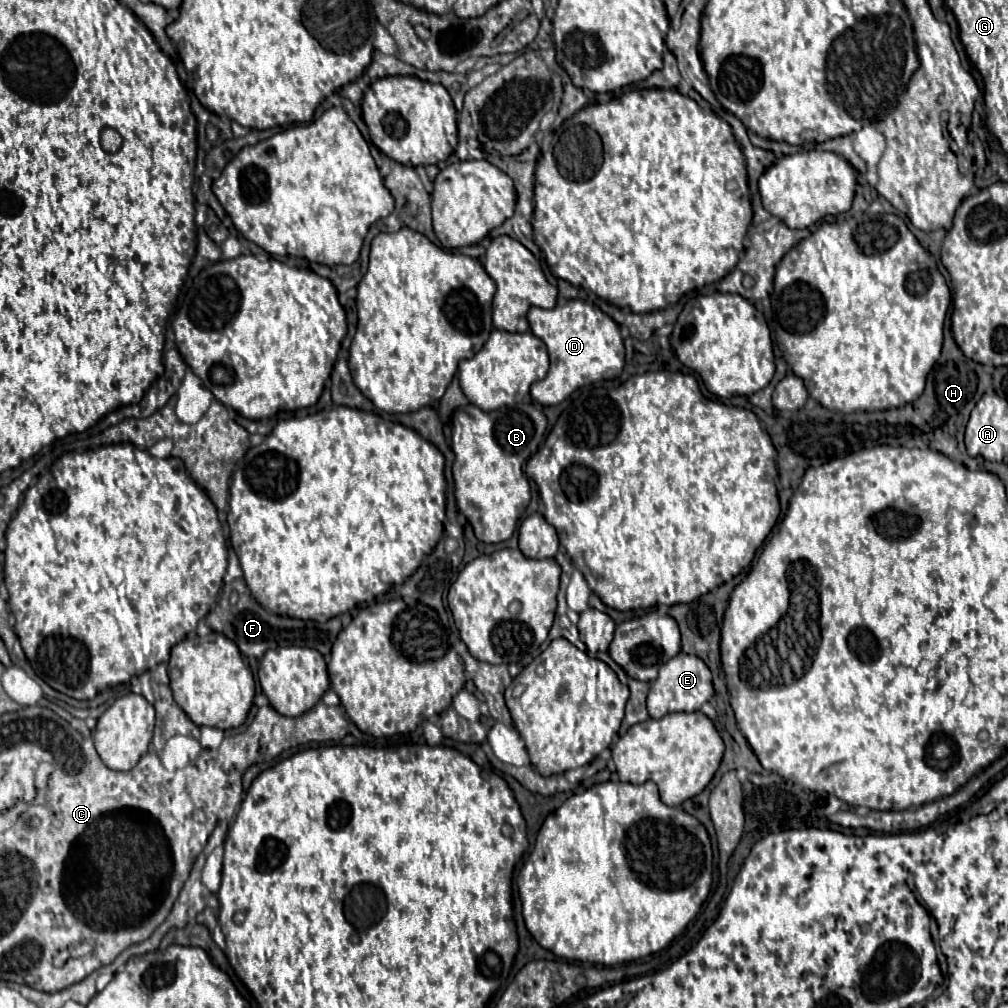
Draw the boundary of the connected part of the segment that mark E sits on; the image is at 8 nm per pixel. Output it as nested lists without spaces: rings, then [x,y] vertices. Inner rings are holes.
[[[679,651],[673,659],[669,659],[659,667],[659,677],[649,687],[647,711],[653,719],[661,719],[663,715],[675,713],[675,711],[685,711],[685,713],[699,711],[713,697],[713,693],[715,689],[711,683],[711,671],[703,663],[703,659],[699,659],[697,655]]]

